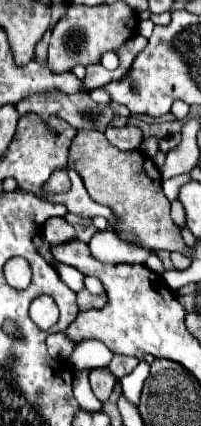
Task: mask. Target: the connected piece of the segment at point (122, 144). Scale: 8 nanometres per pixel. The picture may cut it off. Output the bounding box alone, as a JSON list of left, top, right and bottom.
[106,126,144,150]

